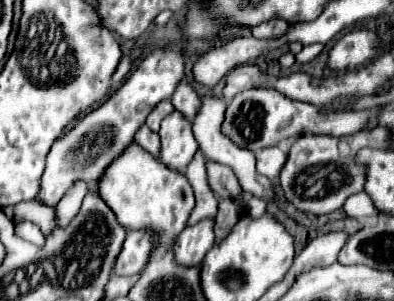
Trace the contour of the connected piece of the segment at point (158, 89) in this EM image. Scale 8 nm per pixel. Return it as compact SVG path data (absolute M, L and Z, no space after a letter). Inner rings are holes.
M167 47L149 53L117 93L113 93L103 105L87 113L83 119L69 125L67 131L53 141L53 147L45 159L45 171L41 175L41 185L35 199L55 207L75 181L85 181L89 191L97 193L101 175L133 143L137 129L145 123L153 107L165 99L171 99L179 81L183 79L183 69L185 61L179 53L179 47ZM81 145L85 145L85 157L79 151Z

